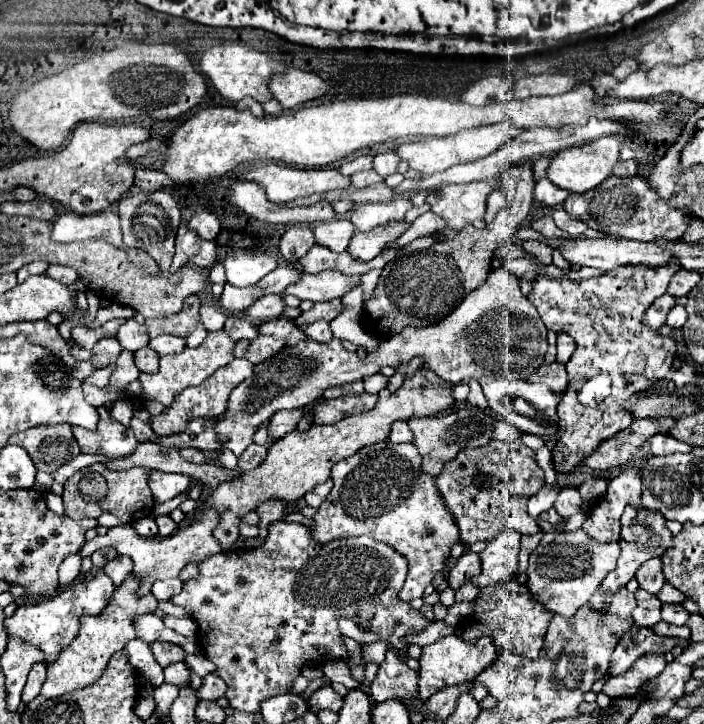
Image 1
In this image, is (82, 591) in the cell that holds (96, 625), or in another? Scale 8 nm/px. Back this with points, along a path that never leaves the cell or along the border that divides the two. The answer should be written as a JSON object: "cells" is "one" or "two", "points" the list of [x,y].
{"cells":"two","points":[[55,661],[61,650],[66,648],[79,633],[80,617],[84,615],[101,615],[109,607],[115,595],[116,587]]}

